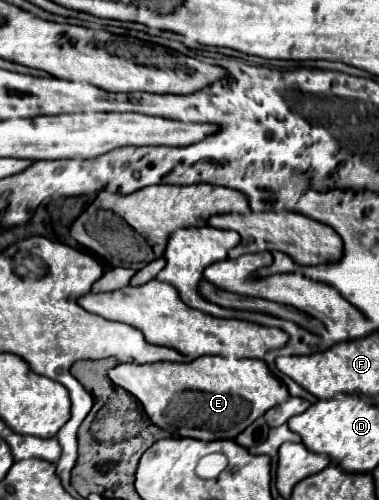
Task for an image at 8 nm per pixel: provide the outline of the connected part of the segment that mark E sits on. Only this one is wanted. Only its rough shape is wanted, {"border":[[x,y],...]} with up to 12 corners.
{"border":[[263,360],[117,364],[159,428],[233,440],[289,390]]}

